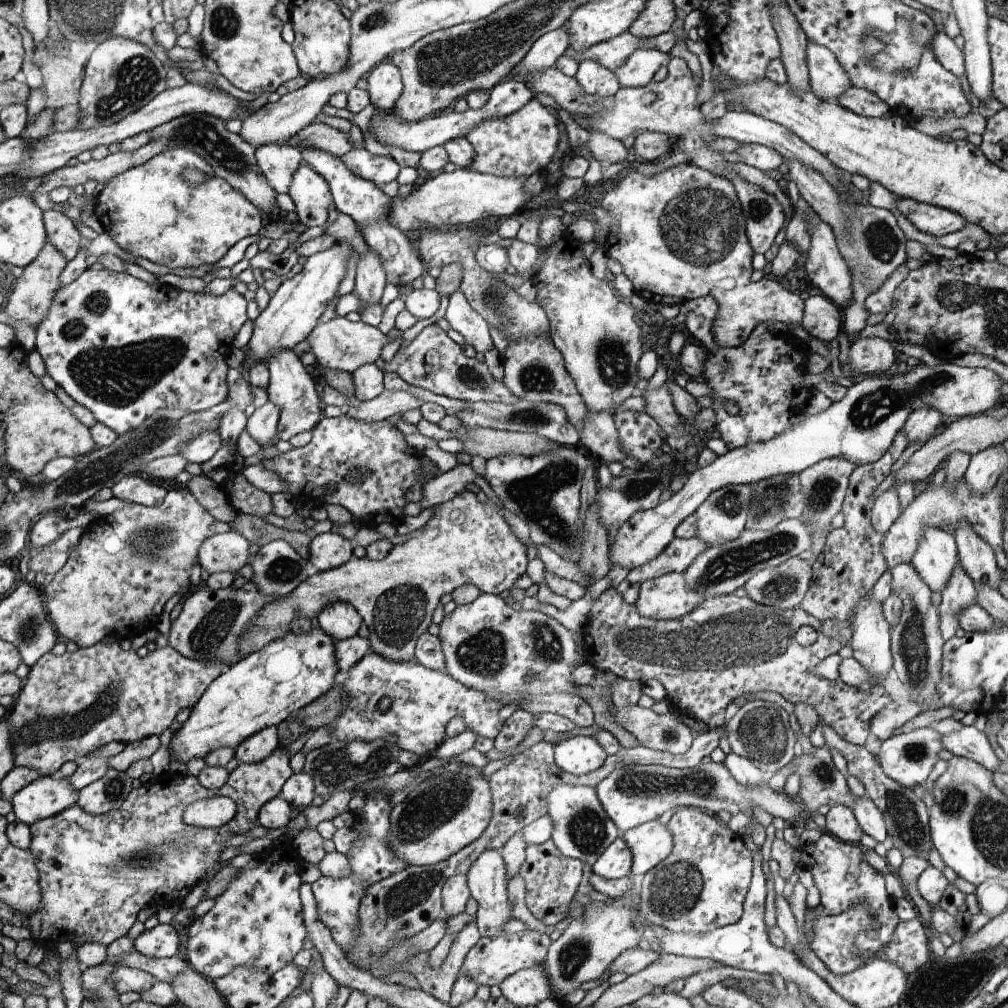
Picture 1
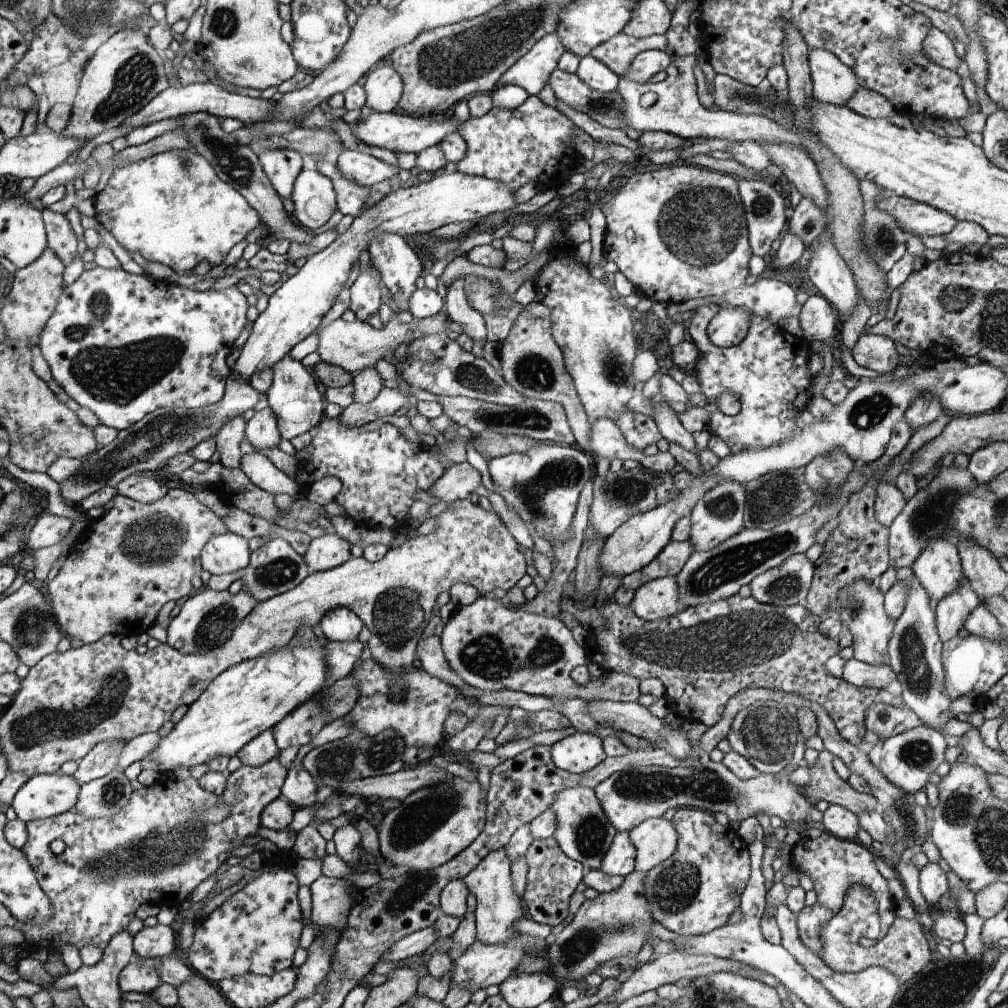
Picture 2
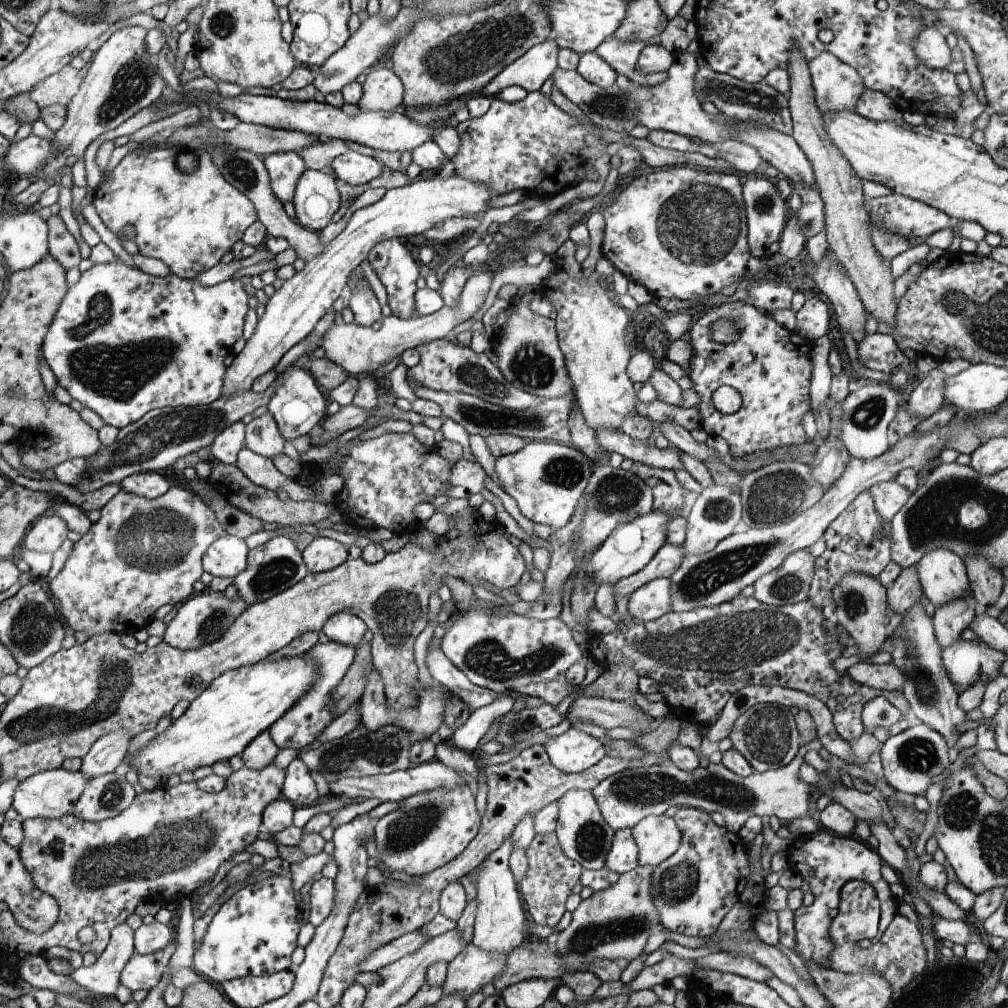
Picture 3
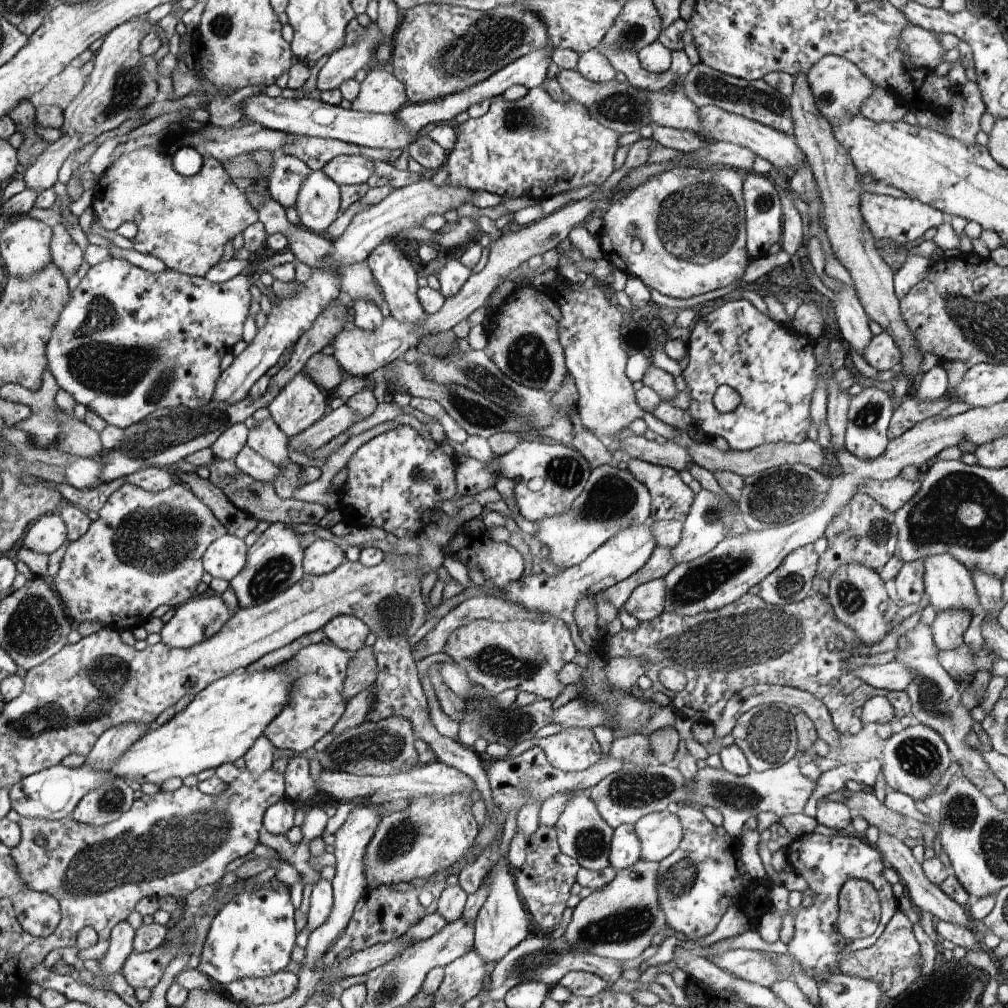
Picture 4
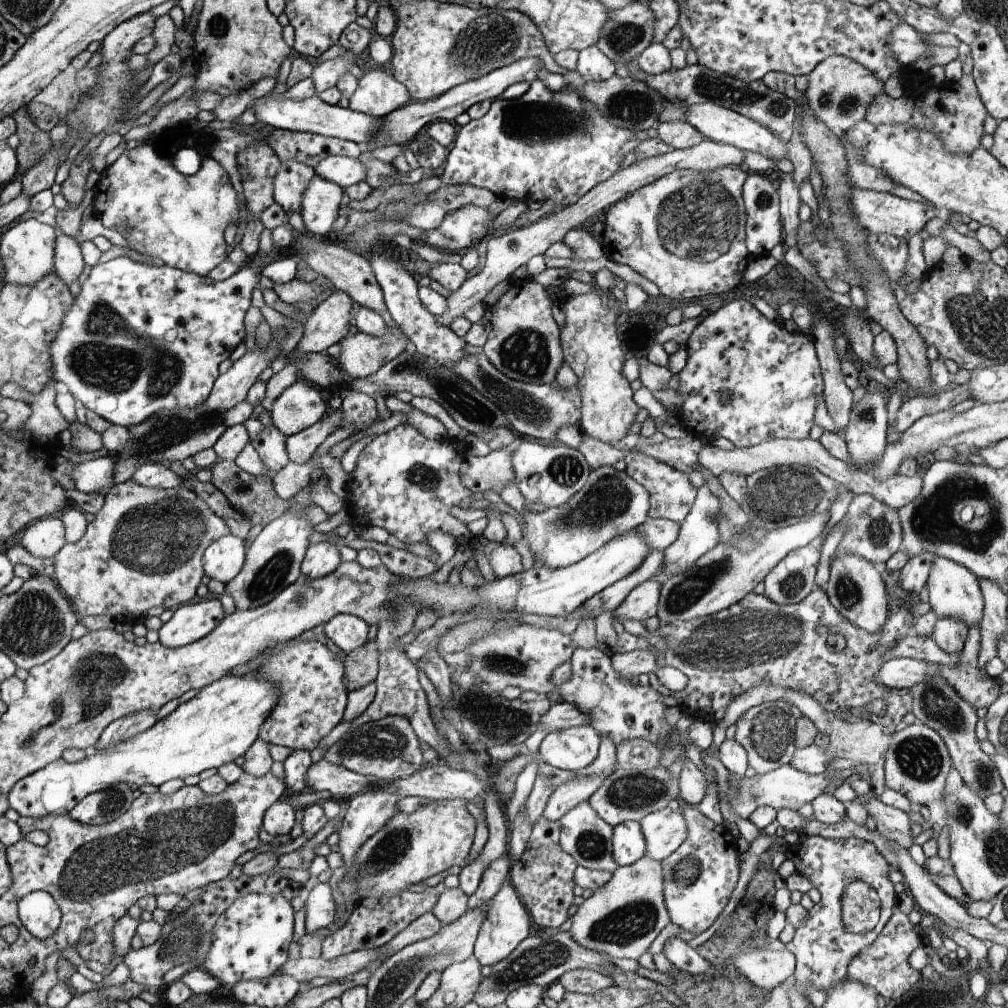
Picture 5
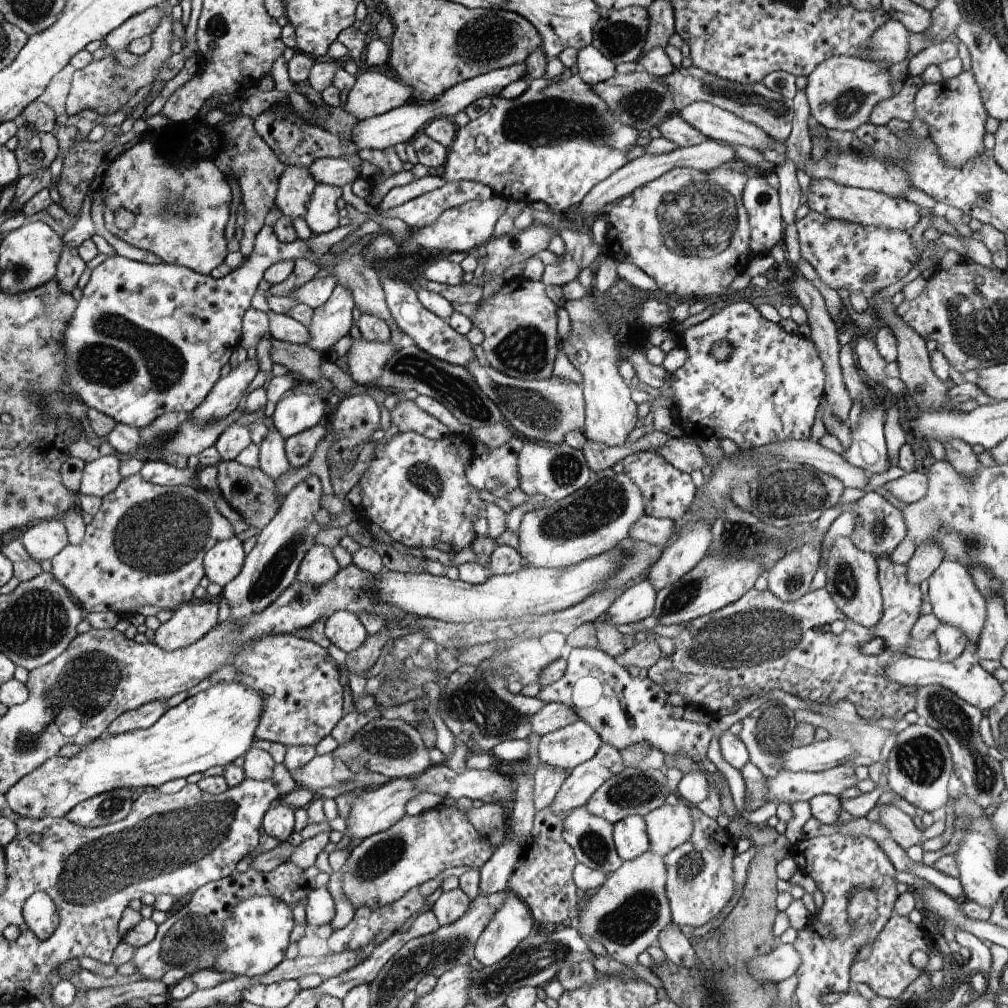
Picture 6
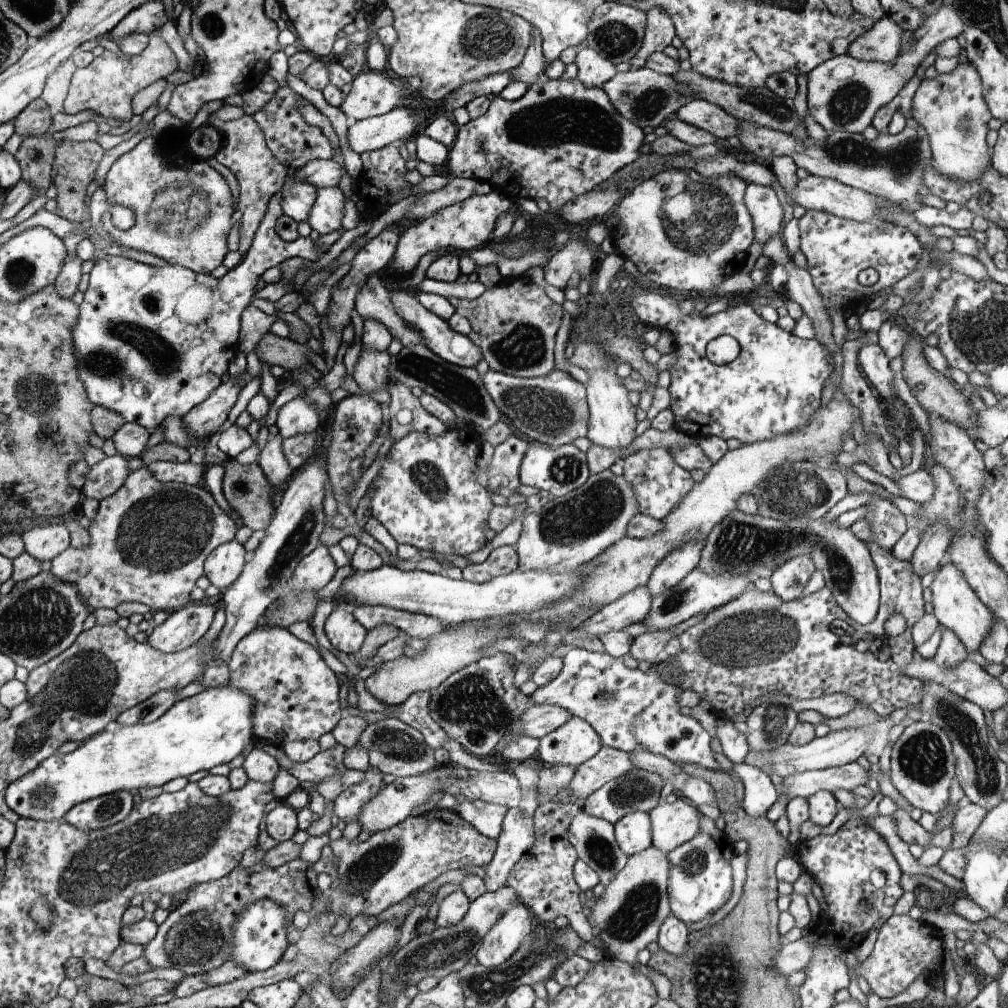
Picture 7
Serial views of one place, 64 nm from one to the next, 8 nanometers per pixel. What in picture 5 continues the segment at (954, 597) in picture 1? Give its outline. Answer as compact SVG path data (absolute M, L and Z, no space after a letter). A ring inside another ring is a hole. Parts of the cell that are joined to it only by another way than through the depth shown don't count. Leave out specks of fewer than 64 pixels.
M939 618L932 639L946 654L960 654L967 642L966 624L954 618Z

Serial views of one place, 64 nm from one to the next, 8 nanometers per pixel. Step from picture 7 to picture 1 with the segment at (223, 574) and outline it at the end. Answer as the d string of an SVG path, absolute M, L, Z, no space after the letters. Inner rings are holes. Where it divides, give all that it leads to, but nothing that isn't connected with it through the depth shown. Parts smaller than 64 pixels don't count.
M238 532L217 533L200 546L198 562L208 571L236 573L248 563L250 542Z

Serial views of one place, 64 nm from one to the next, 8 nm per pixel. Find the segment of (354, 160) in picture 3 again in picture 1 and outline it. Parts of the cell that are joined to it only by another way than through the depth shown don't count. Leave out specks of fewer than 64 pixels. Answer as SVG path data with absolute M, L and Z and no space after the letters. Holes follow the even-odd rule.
M353 149L342 157L342 161L356 175L378 187L396 181L401 167L394 158L388 156L376 156L366 149Z

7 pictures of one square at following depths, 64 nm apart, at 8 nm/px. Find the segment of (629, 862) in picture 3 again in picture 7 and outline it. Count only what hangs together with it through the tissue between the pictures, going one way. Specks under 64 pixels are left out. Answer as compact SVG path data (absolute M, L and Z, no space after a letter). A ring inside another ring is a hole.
M648 812L628 814L615 825L616 840L628 856L634 856L653 844L652 820Z

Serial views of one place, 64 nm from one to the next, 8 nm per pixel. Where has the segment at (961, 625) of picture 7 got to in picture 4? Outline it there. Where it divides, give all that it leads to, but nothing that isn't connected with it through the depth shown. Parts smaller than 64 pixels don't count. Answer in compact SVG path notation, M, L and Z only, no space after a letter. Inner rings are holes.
M950 554L932 555L924 559L924 588L936 612L966 610L974 614L974 609L980 604L971 570Z

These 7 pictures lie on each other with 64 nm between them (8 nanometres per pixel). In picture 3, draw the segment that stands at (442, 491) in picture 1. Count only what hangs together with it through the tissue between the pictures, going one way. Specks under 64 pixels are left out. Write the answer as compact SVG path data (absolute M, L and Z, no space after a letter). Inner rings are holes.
M463 457L452 469L452 490L450 497L470 498L478 494L485 487L485 480L488 476L484 467L475 461L465 460Z

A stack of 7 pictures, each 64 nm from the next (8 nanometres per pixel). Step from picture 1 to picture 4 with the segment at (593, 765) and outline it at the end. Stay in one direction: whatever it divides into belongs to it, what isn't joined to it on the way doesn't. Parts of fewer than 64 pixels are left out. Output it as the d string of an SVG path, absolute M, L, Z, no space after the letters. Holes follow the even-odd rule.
M568 727L559 733L544 738L529 738L511 747L508 756L502 759L519 756L531 747L540 747L553 767L563 771L578 772L595 765L603 757L602 745L595 734L595 730L586 727Z

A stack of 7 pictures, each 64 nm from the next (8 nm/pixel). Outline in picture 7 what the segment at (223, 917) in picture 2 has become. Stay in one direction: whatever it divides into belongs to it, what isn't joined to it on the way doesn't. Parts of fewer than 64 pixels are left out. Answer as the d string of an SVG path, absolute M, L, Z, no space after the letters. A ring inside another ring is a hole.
M272 900L254 902L240 914L240 920L236 922L236 948L229 960L234 960L238 966L248 970L248 973L264 972L281 961L286 946L289 946L286 940L289 931L287 910L280 903Z

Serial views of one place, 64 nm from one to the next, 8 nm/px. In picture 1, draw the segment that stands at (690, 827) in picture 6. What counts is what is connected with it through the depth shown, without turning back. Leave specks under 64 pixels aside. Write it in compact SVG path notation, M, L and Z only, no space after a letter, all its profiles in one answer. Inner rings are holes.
M654 820L620 834L632 856L631 876L639 880L672 853L674 838L668 826Z

